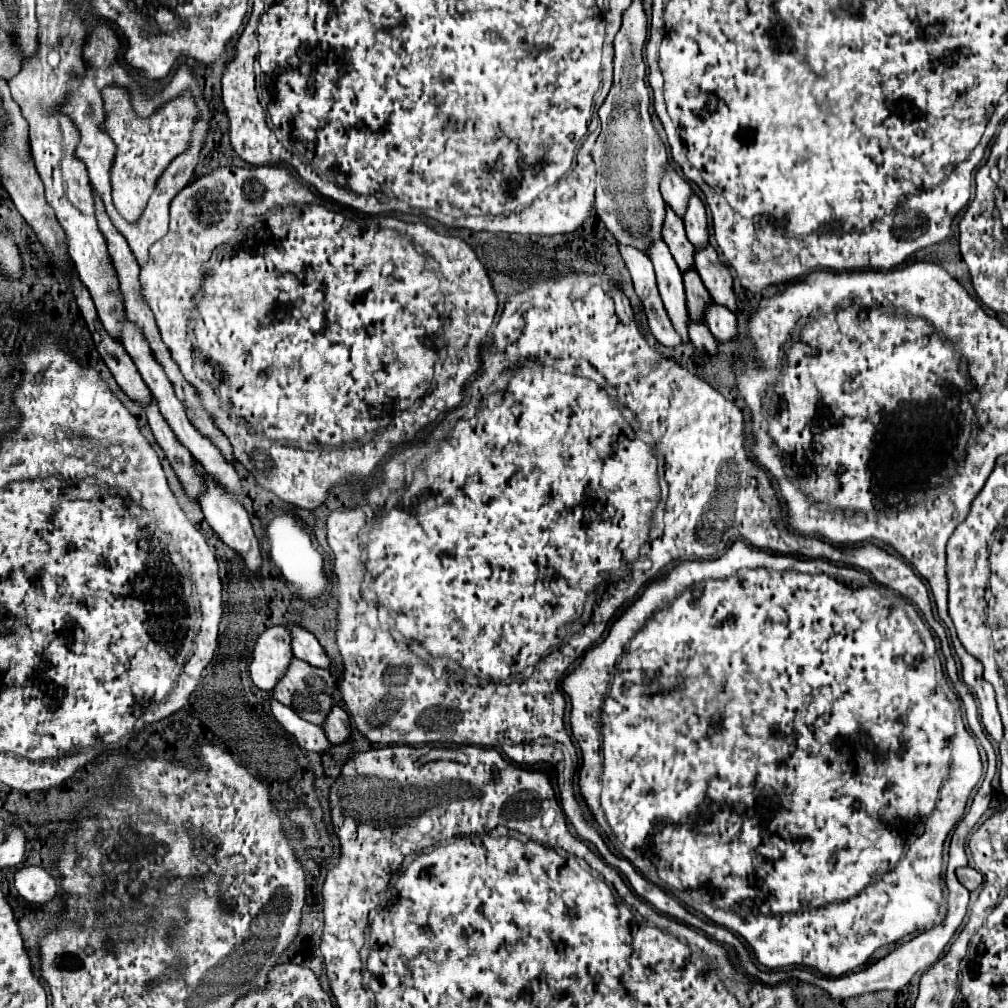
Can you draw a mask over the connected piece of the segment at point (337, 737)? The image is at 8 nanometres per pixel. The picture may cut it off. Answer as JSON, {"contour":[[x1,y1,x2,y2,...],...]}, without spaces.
{"contour":[[334,706,324,722,324,732,332,744,344,744,352,732,350,716,346,714,346,710,342,710,340,706]]}

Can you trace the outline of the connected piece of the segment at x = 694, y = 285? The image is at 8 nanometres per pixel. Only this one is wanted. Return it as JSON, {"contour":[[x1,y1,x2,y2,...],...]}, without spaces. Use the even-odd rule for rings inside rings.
{"contour":[[690,270,684,274,684,286,686,286,686,298,688,298,688,312,694,322,704,322,704,302,712,302,708,290,704,290,704,284,700,282,700,276,696,270]]}

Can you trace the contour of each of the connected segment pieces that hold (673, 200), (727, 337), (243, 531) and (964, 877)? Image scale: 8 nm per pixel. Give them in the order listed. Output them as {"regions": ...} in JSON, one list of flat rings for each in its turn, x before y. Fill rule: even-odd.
{"regions":[[[668,168,668,170,666,170,666,176,664,176,662,182,660,182,660,192,662,192,664,202,666,202,680,218,684,218,684,210,686,210,686,206,688,206,688,198,692,196,690,184,688,184,680,174,676,174,672,168]],[[710,304,706,308,706,326,710,328,710,332,714,334,714,338,718,342,730,342,734,338,738,338,738,326,736,326,736,316,720,306,720,304]],[[198,464,202,476,204,476,204,482,206,482,206,492,200,494,200,508,204,512,204,518,206,522,210,524,210,528,218,534,218,538,230,546,242,560,244,560,244,566,246,570,250,570,252,574,260,576,260,566,262,566,262,554,260,554,260,546,258,546,258,540,254,536,254,530,252,530,252,524,250,524,250,516,248,512,244,510,244,506,240,506,240,502,228,494,224,488,220,488,204,470,202,466]],[[970,866,956,870,956,876,958,876,960,884,962,884,962,886,966,886,968,890,976,890,976,888,982,884,982,874,980,874,978,870,970,868]]]}

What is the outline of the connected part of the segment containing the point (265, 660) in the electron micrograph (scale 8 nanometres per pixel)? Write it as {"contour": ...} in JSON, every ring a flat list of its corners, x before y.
{"contour":[[272,626,260,634,254,646,254,656,250,664,252,682,262,690,274,690,276,682,284,678,292,654,292,636,284,626]]}

